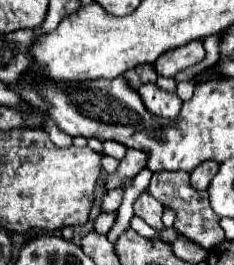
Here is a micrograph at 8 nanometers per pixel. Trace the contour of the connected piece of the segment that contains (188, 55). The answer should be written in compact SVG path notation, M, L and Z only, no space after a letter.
M194 40L192 44L184 44L182 48L174 48L154 62L156 74L168 76L168 78L176 76L182 70L196 66L204 58L204 54L206 52L204 52L204 46L202 46L202 40Z

